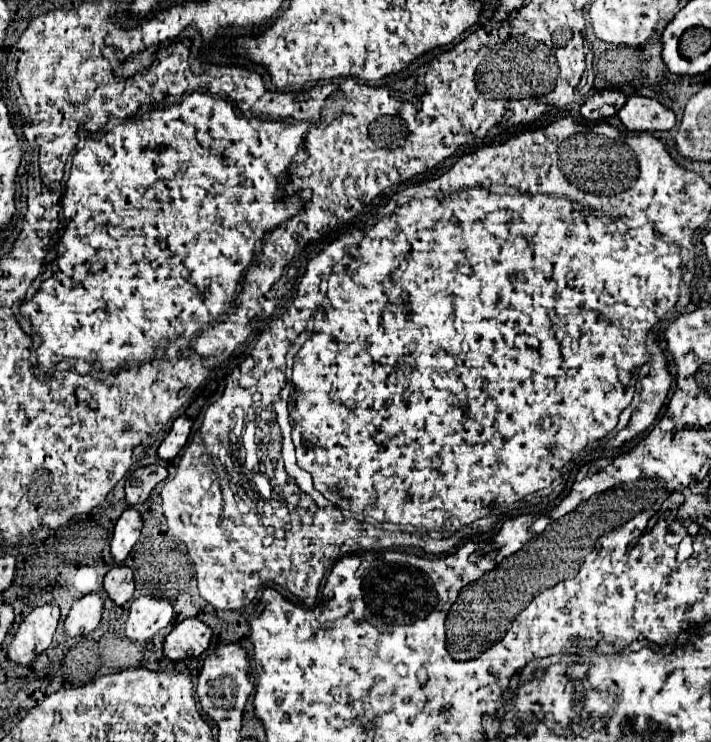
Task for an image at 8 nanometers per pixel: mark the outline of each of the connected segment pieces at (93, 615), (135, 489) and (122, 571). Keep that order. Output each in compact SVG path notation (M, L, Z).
M84 595L72 605L68 617L64 619L64 629L70 637L88 635L98 627L100 617L102 617L102 599L98 595Z
M155 463L138 467L134 473L130 473L130 477L126 479L126 501L130 507L144 503L150 495L150 491L156 487L156 483L160 483L162 479L166 479L166 467Z
M126 565L112 567L104 577L104 591L116 605L124 605L134 593L132 571Z

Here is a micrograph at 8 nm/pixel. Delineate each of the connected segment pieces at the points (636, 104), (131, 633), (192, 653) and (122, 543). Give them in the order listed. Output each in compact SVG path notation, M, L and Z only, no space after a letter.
M640 95L628 97L626 105L618 111L618 117L630 133L668 131L676 123L676 117L670 109L666 109L656 99L648 99Z
M138 597L128 613L126 637L132 641L148 641L172 621L172 603L168 599Z
M184 619L164 639L164 657L172 663L198 657L210 645L212 629L198 619Z
M126 509L116 525L114 525L114 535L110 541L110 555L116 563L124 563L124 559L128 557L128 553L132 551L134 543L140 537L140 529L142 529L142 515L134 509Z

